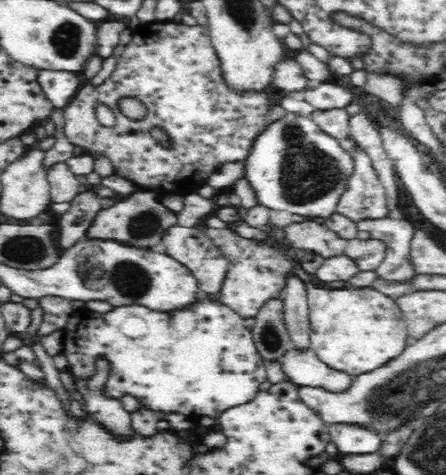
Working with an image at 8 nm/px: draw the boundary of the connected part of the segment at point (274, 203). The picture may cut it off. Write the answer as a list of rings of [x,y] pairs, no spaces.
[[[286,114],[278,122],[272,123],[259,135],[252,146],[251,154],[245,159],[244,177],[254,189],[258,205],[266,210],[288,211],[294,215],[304,215],[308,219],[330,217],[334,214],[338,197],[346,187],[346,179],[352,173],[352,156],[334,139],[321,132],[311,119],[301,119]]]

